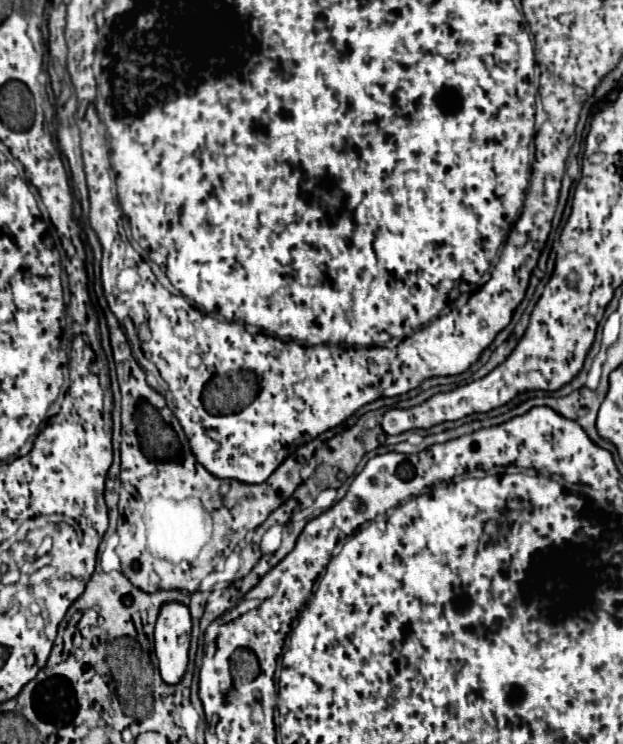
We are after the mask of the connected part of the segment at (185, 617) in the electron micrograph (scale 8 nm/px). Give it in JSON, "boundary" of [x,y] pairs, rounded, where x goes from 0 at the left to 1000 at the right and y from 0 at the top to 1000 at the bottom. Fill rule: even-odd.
{"boundary":[[[266,810],[257,819],[247,845],[247,875],[260,915],[270,921],[289,918],[299,905],[305,843],[308,837],[299,813]]]}

